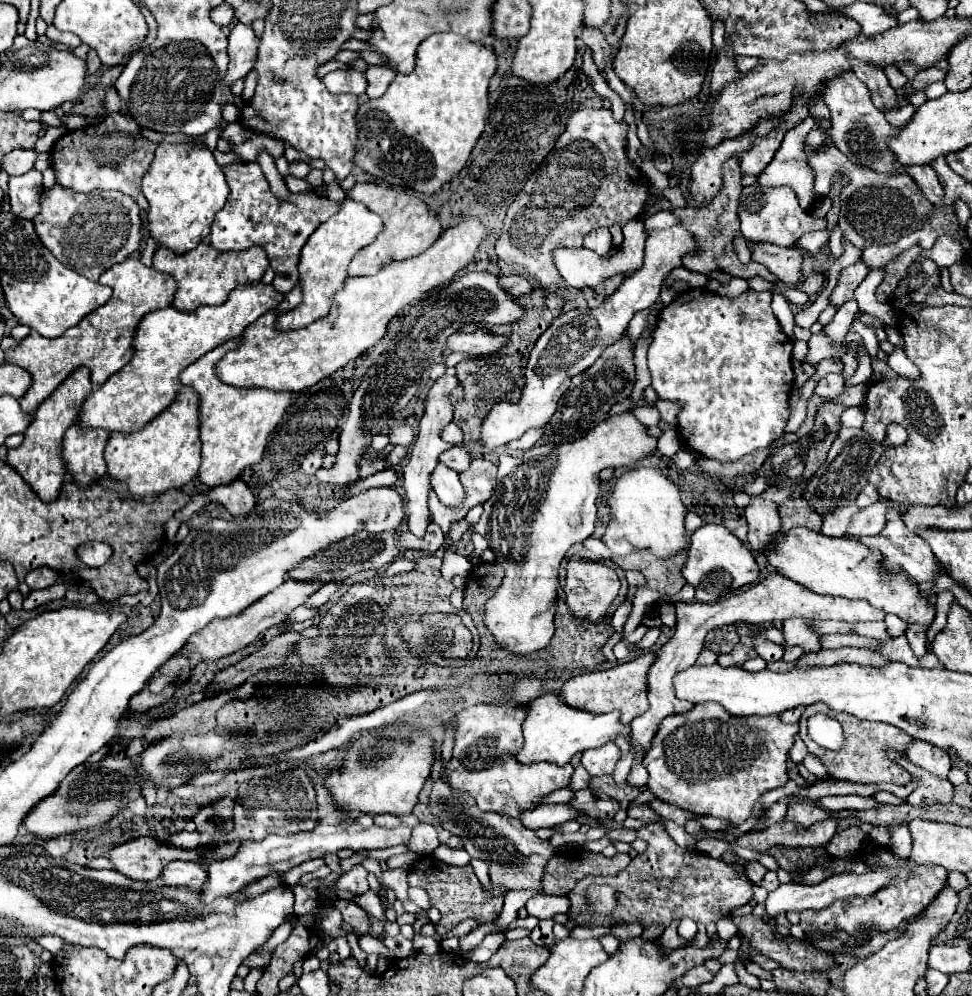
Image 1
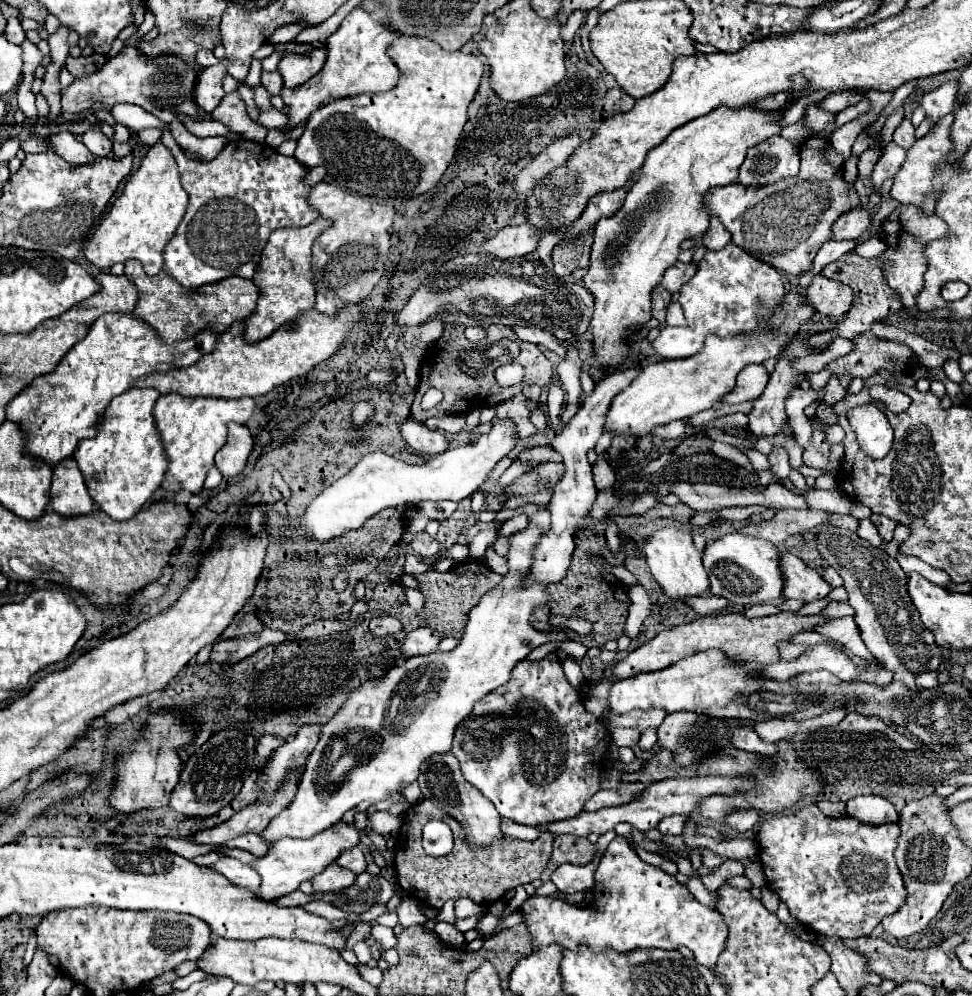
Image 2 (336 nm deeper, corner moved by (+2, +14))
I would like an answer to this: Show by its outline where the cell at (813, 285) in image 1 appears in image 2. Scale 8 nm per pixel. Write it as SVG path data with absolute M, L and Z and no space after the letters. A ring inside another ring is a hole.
M855 207L853 211L841 215L835 225L833 225L833 239L841 241L841 239L855 239L859 235L863 235L871 225L871 209L869 207Z

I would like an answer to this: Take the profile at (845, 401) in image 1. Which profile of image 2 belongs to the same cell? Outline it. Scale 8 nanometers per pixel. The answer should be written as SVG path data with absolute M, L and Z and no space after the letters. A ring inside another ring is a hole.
M849 251L845 253L841 259L829 263L823 271L821 271L825 277L829 279L835 279L835 281L841 281L845 285L849 285L855 295L857 295L857 303L853 305L853 309L841 319L841 323L837 325L835 333L817 333L809 339L809 343L813 347L823 347L823 345L829 345L835 337L847 337L847 339L853 339L855 335L863 333L869 329L869 325L873 321L879 321L879 319L885 319L889 313L897 313L903 309L901 305L901 297L897 297L897 293L893 293L893 289L889 289L889 285L885 285L885 275L881 273L881 261L865 261L863 257L859 257L855 251ZM865 263L875 263L875 273L873 273L873 267L871 265L865 265Z

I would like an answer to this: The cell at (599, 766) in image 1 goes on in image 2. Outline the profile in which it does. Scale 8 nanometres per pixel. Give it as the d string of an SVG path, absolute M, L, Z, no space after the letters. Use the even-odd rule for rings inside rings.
M549 653L545 655L541 661L521 661L515 665L513 673L511 673L511 679L497 687L495 691L491 691L489 695L485 695L485 699L479 699L471 711L469 717L465 717L457 729L455 729L455 739L453 739L453 753L455 757L459 759L461 763L461 771L463 771L463 777L473 785L477 787L489 801L493 801L495 809L499 811L501 817L509 817L513 819L515 823L521 823L521 825L539 825L539 823L553 823L553 821L563 821L563 819L571 819L571 817L577 817L587 799L591 799L599 789L601 789L601 773L603 773L603 763L607 761L607 743L609 743L609 731L605 727L605 721L595 717L593 713L589 713L585 709L585 701L583 697L569 685L565 673L563 673L563 667L559 663L559 657L557 653Z

